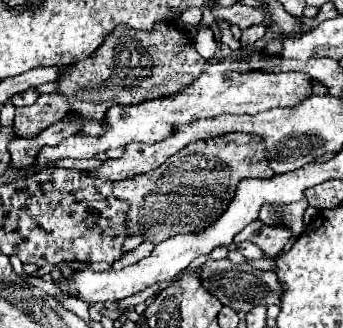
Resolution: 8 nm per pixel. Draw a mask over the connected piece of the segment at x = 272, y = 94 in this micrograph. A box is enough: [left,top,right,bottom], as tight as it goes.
[35,63,313,170]

